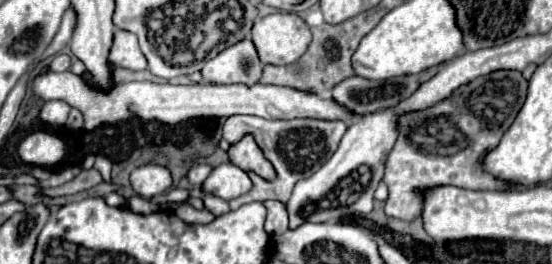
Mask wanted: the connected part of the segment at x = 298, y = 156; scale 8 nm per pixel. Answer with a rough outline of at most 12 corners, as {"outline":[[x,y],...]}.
{"outline":[[231,116],[223,138],[253,136],[275,180],[251,172],[253,188],[231,200],[287,202],[303,174],[337,150],[343,120]]}

